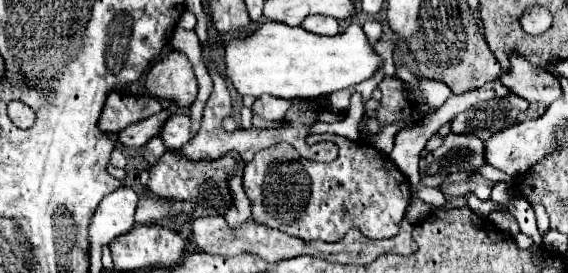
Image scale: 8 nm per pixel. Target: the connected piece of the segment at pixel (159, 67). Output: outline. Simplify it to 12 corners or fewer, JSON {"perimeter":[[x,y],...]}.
{"perimeter":[[172,50],[152,66],[152,98],[190,106],[198,82],[184,52]]}

